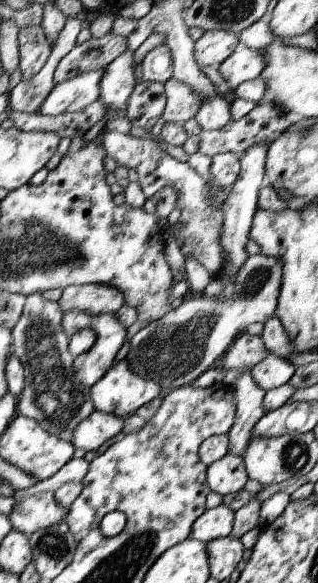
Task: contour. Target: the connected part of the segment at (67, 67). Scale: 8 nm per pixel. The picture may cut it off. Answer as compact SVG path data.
M111 32L75 45L56 66L54 82L59 84L83 73L104 69L127 49L127 39Z

